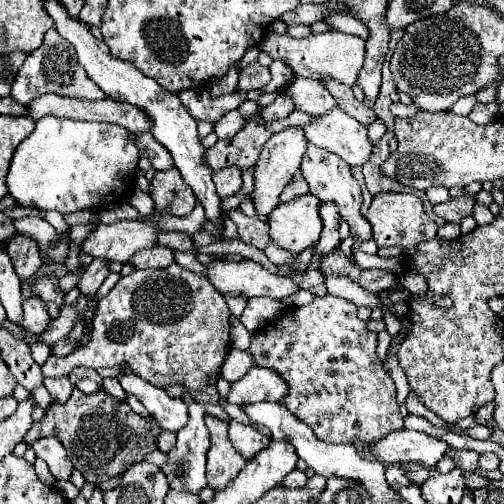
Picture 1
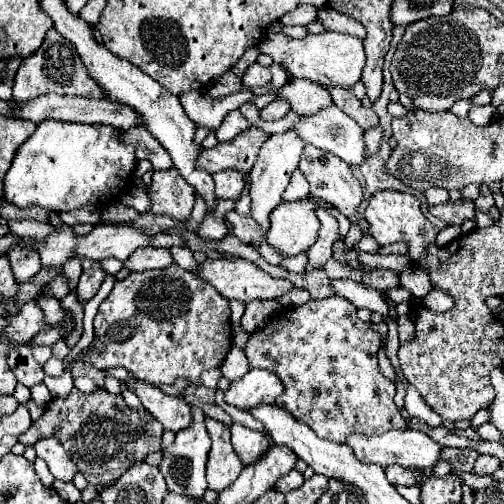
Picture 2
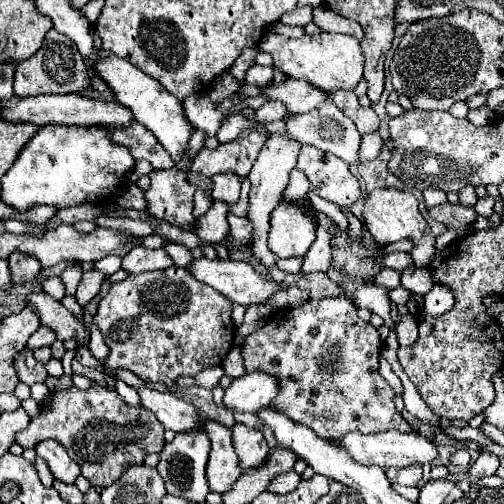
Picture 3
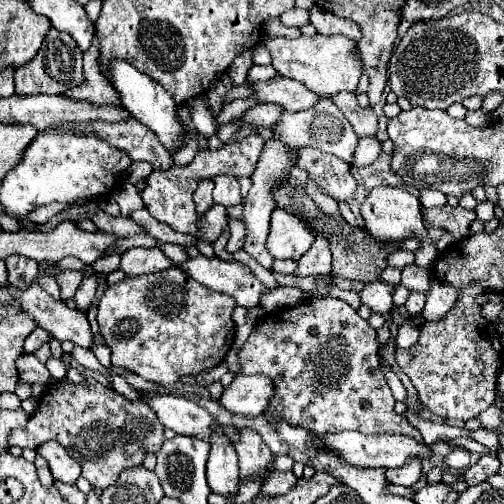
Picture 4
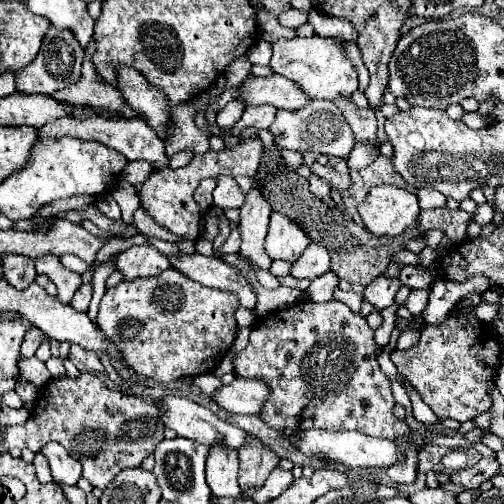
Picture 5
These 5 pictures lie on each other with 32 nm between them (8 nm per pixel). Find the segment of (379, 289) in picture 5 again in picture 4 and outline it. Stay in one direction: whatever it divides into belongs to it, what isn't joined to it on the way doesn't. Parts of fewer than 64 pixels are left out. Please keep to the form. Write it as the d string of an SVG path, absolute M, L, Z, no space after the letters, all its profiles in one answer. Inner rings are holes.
M372 282L366 284L358 294L360 294L360 302L366 304L372 312L386 316L392 308L392 292L394 286L388 286L384 282Z

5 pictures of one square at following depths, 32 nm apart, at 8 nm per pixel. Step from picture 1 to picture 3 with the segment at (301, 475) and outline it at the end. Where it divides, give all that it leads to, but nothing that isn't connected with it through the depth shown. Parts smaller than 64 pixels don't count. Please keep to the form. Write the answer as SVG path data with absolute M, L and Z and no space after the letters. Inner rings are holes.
M294 470L288 472L288 474L280 474L276 476L276 480L272 480L272 484L268 486L270 492L280 492L280 494L286 494L286 492L292 492L294 488L298 488L302 476L296 474Z

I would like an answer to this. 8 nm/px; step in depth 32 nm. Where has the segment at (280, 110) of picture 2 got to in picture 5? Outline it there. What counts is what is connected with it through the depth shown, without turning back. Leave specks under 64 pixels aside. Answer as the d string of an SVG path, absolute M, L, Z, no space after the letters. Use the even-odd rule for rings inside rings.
M264 104L264 106L250 106L246 108L244 116L236 122L234 126L234 136L238 136L244 128L252 126L256 130L262 130L262 128L270 128L270 124L276 120L276 108L270 106L270 104Z

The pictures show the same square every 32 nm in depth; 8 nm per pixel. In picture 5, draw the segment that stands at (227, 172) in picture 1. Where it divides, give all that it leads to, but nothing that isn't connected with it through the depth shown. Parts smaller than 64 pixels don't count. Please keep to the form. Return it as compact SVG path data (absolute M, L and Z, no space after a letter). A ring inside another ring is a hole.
M218 176L214 188L214 204L220 208L240 208L244 204L244 194L240 192L232 176Z

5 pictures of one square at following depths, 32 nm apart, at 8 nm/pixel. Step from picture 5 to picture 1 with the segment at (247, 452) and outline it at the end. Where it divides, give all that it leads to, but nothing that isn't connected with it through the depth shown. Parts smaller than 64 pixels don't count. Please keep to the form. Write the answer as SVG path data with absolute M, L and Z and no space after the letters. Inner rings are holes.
M232 420L230 422L230 442L234 444L234 448L238 452L244 454L246 460L250 460L250 456L256 456L256 452L266 448L270 440L260 430L256 430L254 426Z

